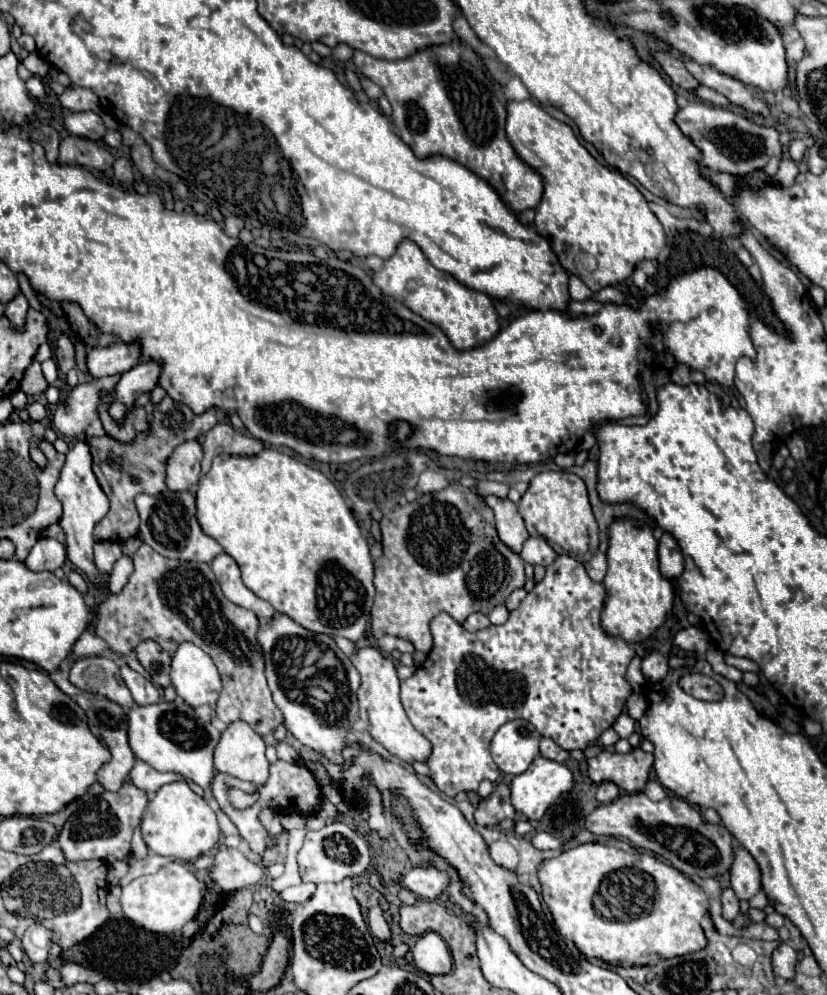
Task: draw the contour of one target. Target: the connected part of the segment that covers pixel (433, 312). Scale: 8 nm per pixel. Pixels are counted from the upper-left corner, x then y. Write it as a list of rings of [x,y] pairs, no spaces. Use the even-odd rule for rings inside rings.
[[[404,239],[398,245],[396,253],[390,259],[386,259],[384,267],[376,271],[372,279],[382,289],[384,295],[408,305],[408,309],[412,309],[416,315],[424,317],[426,321],[440,325],[440,329],[444,329],[444,335],[450,339],[454,349],[464,351],[464,349],[480,347],[492,341],[492,337],[496,337],[496,333],[500,331],[498,313],[492,305],[492,299],[484,293],[464,287],[452,275],[438,271],[424,257],[422,249],[410,239]]]

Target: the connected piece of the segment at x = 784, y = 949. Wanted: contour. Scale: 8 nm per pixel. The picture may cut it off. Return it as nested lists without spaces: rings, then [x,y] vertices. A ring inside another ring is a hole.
[[[780,943],[780,947],[772,953],[772,967],[778,979],[792,979],[796,965],[796,949],[790,943]]]

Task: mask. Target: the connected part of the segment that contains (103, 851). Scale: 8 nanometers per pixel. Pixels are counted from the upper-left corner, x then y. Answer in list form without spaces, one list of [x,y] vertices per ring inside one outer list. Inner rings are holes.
[[[126,783],[120,791],[104,791],[102,795],[90,799],[80,807],[58,835],[58,843],[64,855],[70,861],[84,861],[84,859],[100,859],[106,863],[124,861],[130,855],[130,841],[134,829],[140,825],[140,819],[148,805],[148,793],[136,789],[136,785]]]

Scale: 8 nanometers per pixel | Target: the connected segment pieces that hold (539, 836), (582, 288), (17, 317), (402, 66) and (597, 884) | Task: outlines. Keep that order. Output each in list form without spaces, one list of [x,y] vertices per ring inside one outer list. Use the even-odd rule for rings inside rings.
[[[536,833],[532,837],[532,845],[538,847],[538,849],[558,849],[562,843],[558,837],[554,835],[548,835],[548,833]]]
[[[572,275],[570,277],[570,297],[574,299],[574,301],[586,301],[586,299],[590,299],[594,293],[576,277],[576,275]]]
[[[18,293],[12,301],[6,303],[6,317],[12,321],[14,327],[22,327],[22,323],[26,321],[26,313],[28,313],[28,301],[22,293]]]
[[[466,41],[430,45],[400,61],[376,59],[364,51],[354,51],[352,61],[362,75],[384,89],[392,105],[392,123],[416,157],[438,153],[466,165],[486,179],[514,213],[534,209],[540,203],[542,177],[516,155],[504,131],[508,105],[504,87],[492,79],[484,59]]]
[[[584,843],[572,847],[554,859],[542,861],[538,879],[542,885],[542,899],[552,913],[556,929],[586,957],[598,957],[606,963],[622,963],[654,953],[672,959],[706,947],[706,935],[700,927],[702,917],[708,913],[706,893],[672,865],[658,861],[652,855],[638,853],[630,845],[628,849],[610,843]]]

